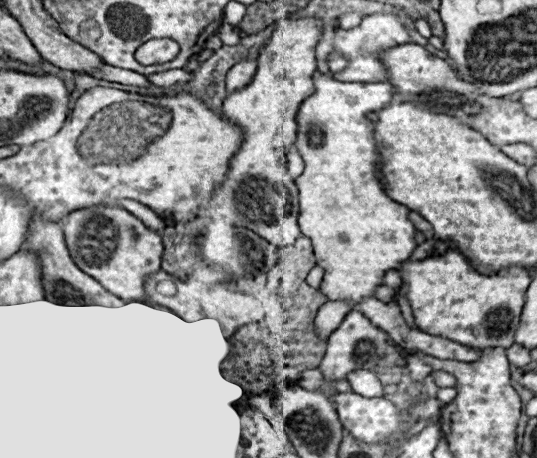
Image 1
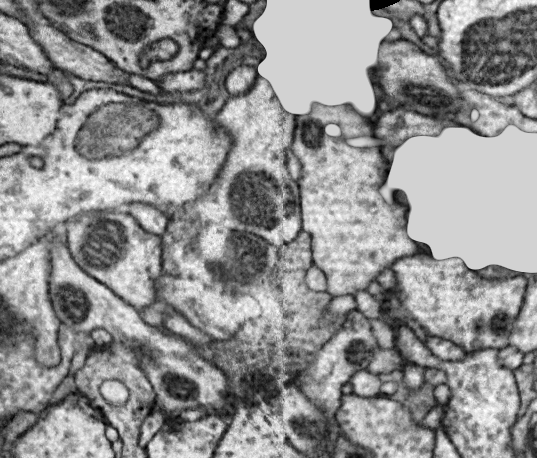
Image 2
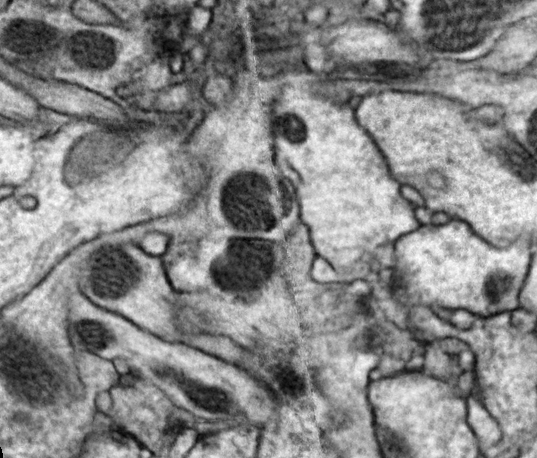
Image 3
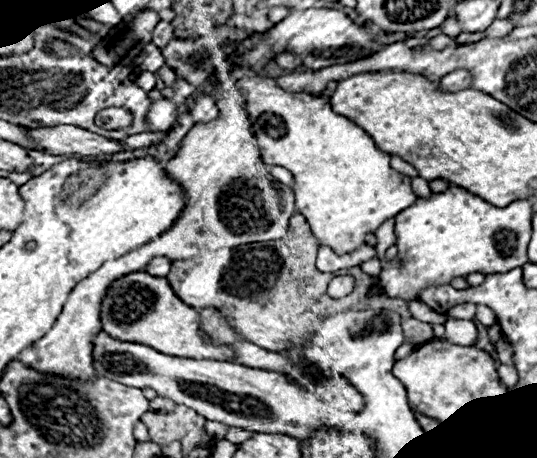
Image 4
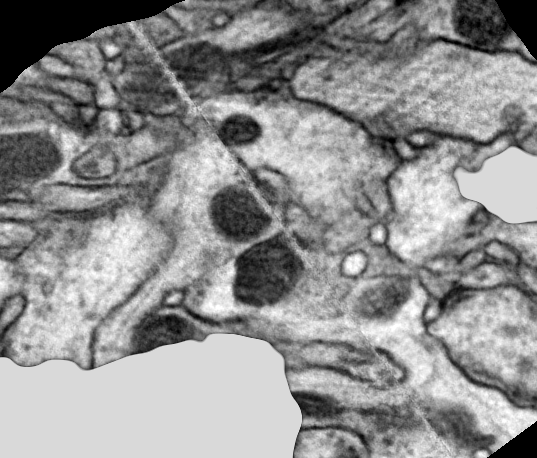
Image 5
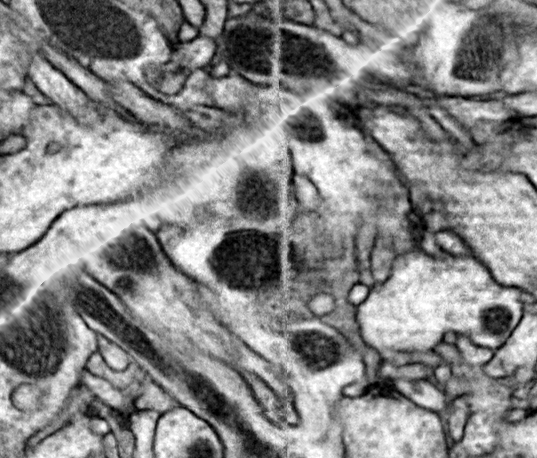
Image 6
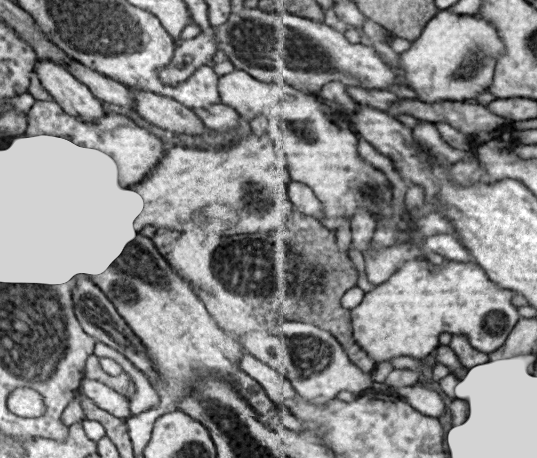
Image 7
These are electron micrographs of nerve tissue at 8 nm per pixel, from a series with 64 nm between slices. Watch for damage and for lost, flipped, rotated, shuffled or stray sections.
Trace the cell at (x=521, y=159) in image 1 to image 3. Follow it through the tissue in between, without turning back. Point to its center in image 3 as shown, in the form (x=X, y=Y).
(x=489, y=114)

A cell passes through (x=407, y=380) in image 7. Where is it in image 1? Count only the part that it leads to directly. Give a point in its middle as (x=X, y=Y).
(x=445, y=380)

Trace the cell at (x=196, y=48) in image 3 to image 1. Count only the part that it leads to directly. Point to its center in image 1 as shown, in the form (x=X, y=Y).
(x=229, y=34)

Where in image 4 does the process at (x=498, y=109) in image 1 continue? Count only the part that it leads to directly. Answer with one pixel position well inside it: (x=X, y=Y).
(x=531, y=77)

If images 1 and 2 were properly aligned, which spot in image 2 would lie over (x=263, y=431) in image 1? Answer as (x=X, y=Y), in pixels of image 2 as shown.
(x=263, y=431)

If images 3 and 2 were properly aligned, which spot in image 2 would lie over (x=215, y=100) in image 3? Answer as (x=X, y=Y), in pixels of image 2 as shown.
(x=237, y=93)

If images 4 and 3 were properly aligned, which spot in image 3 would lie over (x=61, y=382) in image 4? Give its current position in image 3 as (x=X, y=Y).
(x=37, y=342)

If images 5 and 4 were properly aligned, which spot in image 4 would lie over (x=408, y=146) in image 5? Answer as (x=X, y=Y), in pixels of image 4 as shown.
(x=426, y=188)

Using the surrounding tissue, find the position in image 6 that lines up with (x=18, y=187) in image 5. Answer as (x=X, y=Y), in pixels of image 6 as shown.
(x=88, y=51)

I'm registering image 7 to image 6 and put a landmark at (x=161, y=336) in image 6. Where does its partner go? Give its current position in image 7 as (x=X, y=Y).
(x=157, y=340)

